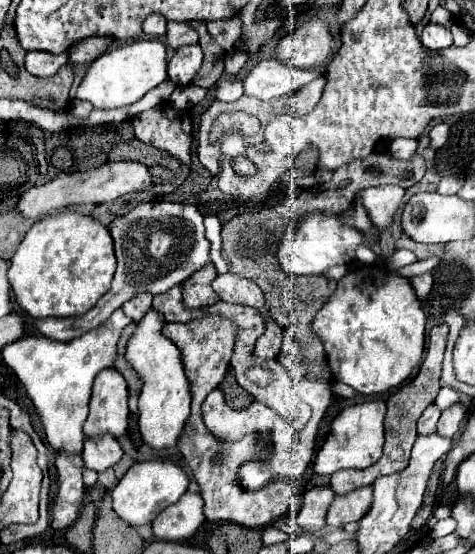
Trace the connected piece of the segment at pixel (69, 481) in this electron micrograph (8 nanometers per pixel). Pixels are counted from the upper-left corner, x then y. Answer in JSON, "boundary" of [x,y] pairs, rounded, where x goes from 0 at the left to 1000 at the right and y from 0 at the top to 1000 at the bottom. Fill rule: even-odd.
{"boundary":[[[118,823],[118,845],[122,845],[122,892],[118,910],[109,917],[114,957],[139,957],[160,935],[164,921],[173,913],[177,899],[177,870],[173,870],[173,823]]]}

